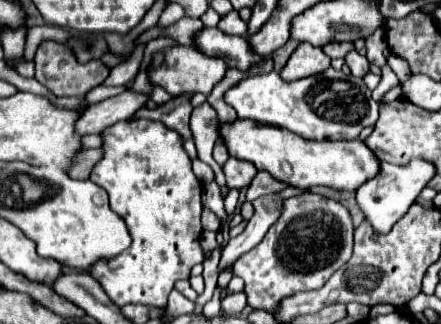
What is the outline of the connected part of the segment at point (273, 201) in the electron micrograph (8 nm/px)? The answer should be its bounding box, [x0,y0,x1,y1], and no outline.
[219,194,283,272]

